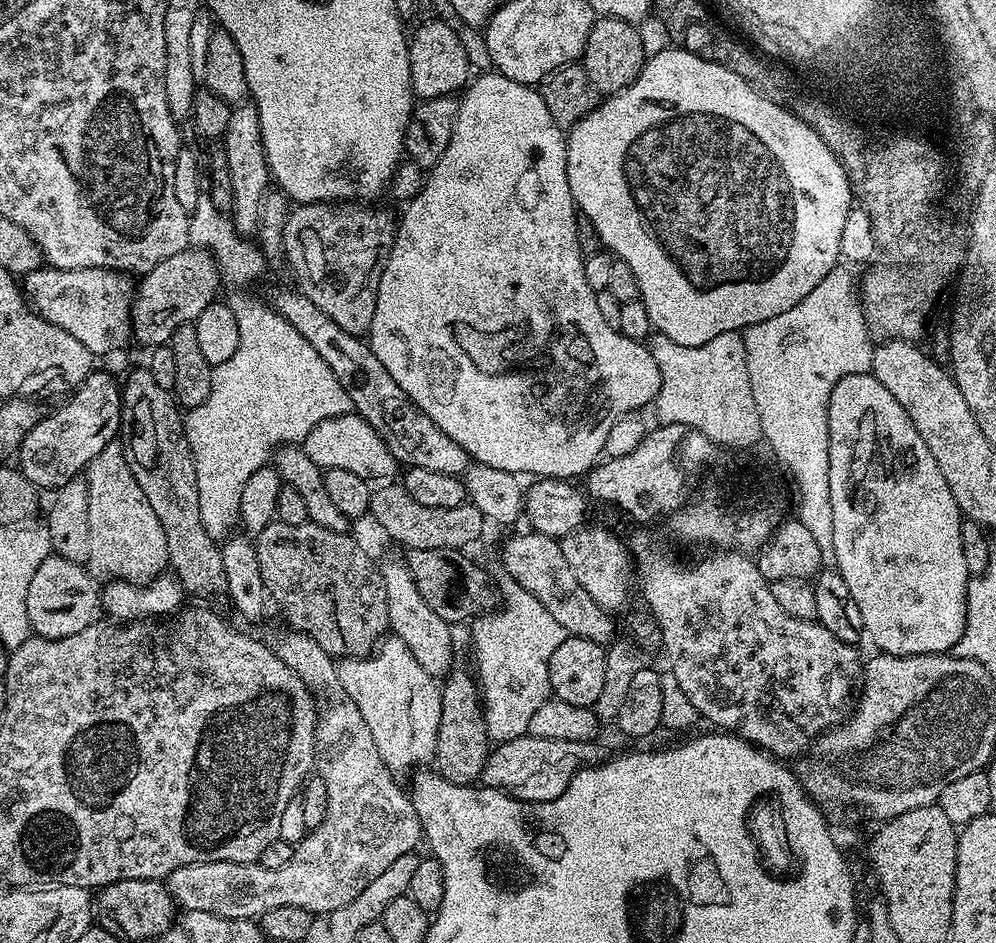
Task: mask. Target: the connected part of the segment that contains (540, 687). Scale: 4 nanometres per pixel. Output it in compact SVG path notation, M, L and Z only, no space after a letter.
M505 579L503 583L504 585L501 583L498 588L499 595L502 597L499 607L476 617L470 624L472 648L476 651L474 672L480 685L484 721L488 723L488 738L492 742L503 742L528 735L530 718L534 718L538 706L542 706L542 702L546 702L552 696L548 659L568 637L566 629L559 622L554 622L546 606L542 606L542 602L534 598L534 594L530 594L510 579Z

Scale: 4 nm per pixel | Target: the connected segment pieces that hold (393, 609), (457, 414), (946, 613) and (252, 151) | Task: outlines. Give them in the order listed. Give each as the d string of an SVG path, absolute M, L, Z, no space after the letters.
M403 559L388 560L382 564L384 581L386 582L386 606L388 607L388 627L391 635L398 637L406 646L410 646L410 654L418 658L422 670L426 674L443 678L453 671L452 664L452 632L453 629L422 598L412 577L412 570Z
M495 70L476 77L459 97L458 118L446 154L442 154L427 173L428 181L421 186L420 193L405 206L404 213L399 213L394 246L382 270L382 282L378 282L374 322L366 339L378 362L390 370L390 378L394 378L405 394L440 427L442 434L454 438L475 463L515 474L529 472L532 478L572 482L577 479L575 476L583 477L596 467L604 450L606 434L610 434L618 418L640 412L655 401L660 389L658 362L654 362L654 354L647 343L626 338L619 328L606 326L598 310L597 292L590 290L586 282L585 253L580 252L580 236L576 233L578 209L570 194L566 174L568 141L565 129L550 118L550 110L546 110L546 102L542 102L535 87L514 82Z
M871 372L850 374L834 386L828 403L828 429L830 430L830 506L834 506L834 552L837 554L835 571L842 574L854 603L862 614L862 626L867 639L877 644L879 651L885 656L917 656L918 654L948 654L952 647L962 638L962 630L966 630L966 606L968 581L966 558L962 555L962 513L958 502L954 502L954 494L950 494L950 486L946 486L946 478L942 478L942 470L938 470L938 462L934 462L934 454L922 442L922 434L914 430L914 422L898 406L894 394L878 382Z
M241 102L233 107L230 122L226 125L226 134L222 138L222 147L226 150L226 162L234 189L231 219L242 236L255 237L260 230L262 202L270 191L268 159L262 142L262 122L258 118L255 104Z

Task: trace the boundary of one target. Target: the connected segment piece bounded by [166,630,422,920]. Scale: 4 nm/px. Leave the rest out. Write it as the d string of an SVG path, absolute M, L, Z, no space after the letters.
M295 630L287 631L277 638L276 644L274 643L274 651L278 654L278 658L282 658L282 662L286 662L286 666L290 666L302 678L302 682L312 692L316 700L322 702L322 707L316 717L316 762L314 768L322 778L322 782L326 782L326 798L328 799L326 818L322 818L320 825L311 829L306 837L293 847L290 862L286 862L286 866L281 866L279 870L266 870L259 862L250 864L246 862L194 862L190 866L178 866L178 870L174 870L167 876L166 883L169 894L184 912L209 912L210 914L218 914L222 918L256 920L264 916L266 910L278 910L278 906L298 906L313 914L319 914L319 912L327 914L338 910L338 906L346 906L346 902L354 902L354 898L358 898L358 894L362 894L362 890L366 890L366 886L370 886L370 882L374 882L374 878L378 878L378 874L390 870L390 865L398 858L402 858L402 854L416 852L418 848L416 843L421 843L420 823L418 822L418 814L412 805L411 795L405 789L404 792L400 789L400 784L396 781L399 779L388 769L386 762L382 762L382 754L378 754L378 746L374 746L374 738L368 736L366 718L362 718L362 710L358 710L358 706L354 706L354 702L346 694L342 682L338 682L337 661L330 654L326 654L326 650L322 650L322 646L318 646L318 642L314 642L314 638Z

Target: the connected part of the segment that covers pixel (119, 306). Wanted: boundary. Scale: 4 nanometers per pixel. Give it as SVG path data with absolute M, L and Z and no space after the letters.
M41 266L38 270L34 270L30 274L26 274L22 278L22 291L31 307L39 312L44 319L49 320L54 326L62 326L62 330L66 330L66 334L70 334L74 338L78 338L78 342L82 342L82 346L86 346L86 350L92 352L93 357L100 358L107 352L116 352L119 348L124 348L133 339L132 335L132 302L134 299L134 280L133 277L123 272L117 272L114 268L79 268L78 270L62 270L51 266Z

